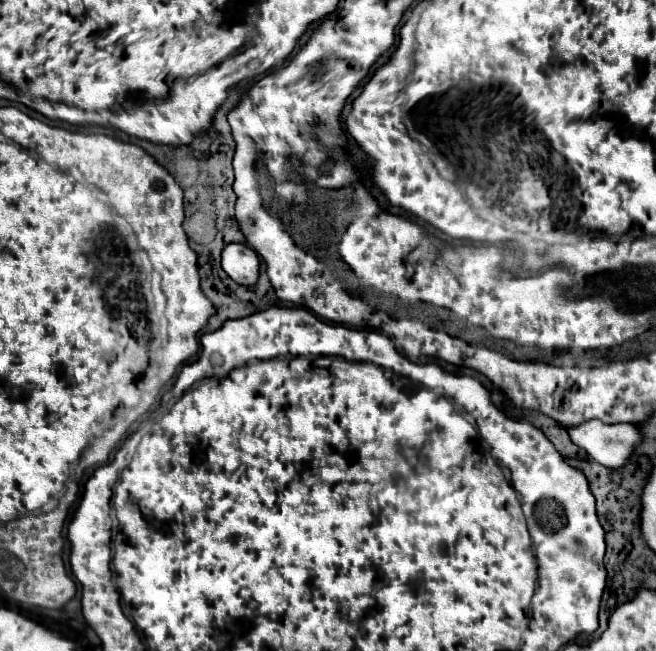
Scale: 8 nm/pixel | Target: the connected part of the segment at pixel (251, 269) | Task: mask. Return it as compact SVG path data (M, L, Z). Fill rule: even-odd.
M228 244L222 250L224 272L242 286L254 286L260 274L260 260L248 244Z

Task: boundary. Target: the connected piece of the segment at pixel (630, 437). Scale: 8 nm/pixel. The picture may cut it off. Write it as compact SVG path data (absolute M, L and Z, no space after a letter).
M588 420L588 424L568 428L568 434L578 448L586 450L594 462L606 468L622 468L636 450L636 444L640 444L640 432L636 432L634 424Z

